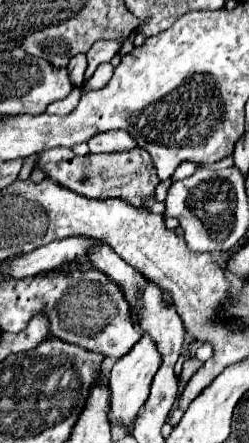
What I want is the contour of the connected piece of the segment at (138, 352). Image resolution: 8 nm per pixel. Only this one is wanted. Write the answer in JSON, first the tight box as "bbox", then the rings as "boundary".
{"bbox":[109,333,163,425],"boundary":[[[143,333],[141,339],[133,345],[133,349],[127,355],[123,355],[121,359],[117,359],[117,363],[111,369],[111,379],[109,379],[111,381],[111,385],[109,385],[109,389],[111,389],[111,413],[109,413],[109,421],[111,423],[129,425],[137,417],[139,409],[143,407],[143,403],[149,397],[149,387],[151,387],[153,375],[157,373],[161,363],[163,363],[163,357],[157,351],[155,341],[151,339],[149,333]]]}

